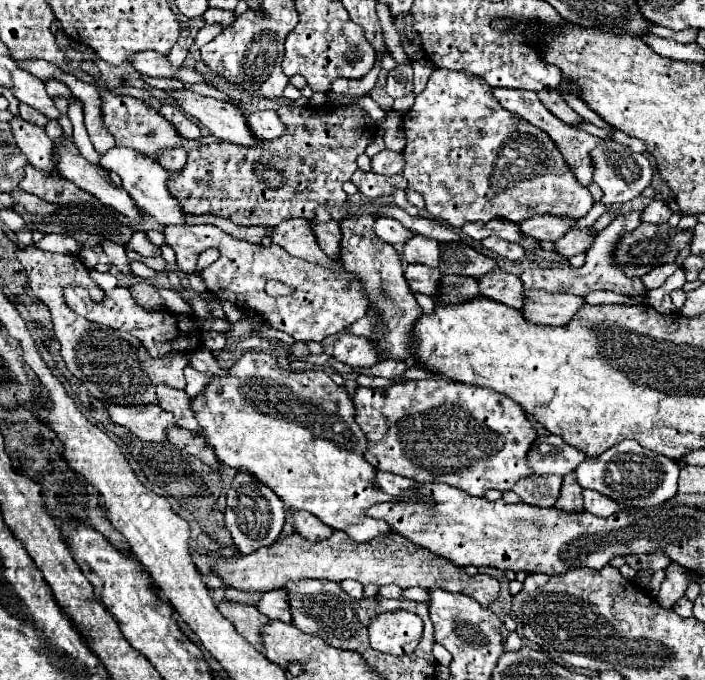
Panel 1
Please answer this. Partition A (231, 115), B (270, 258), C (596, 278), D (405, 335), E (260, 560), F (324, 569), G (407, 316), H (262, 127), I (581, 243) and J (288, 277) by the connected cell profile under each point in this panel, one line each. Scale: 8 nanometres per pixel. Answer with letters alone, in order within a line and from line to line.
A
B J
C
D G
E F
H
I

